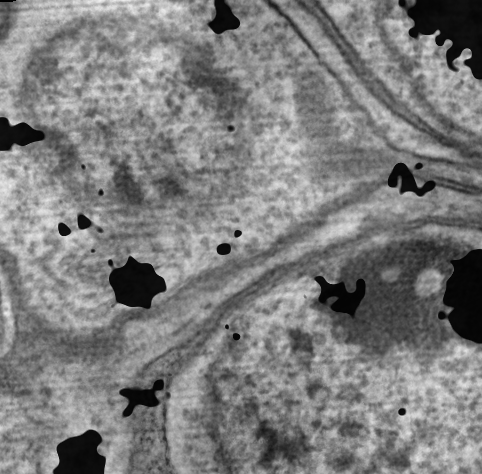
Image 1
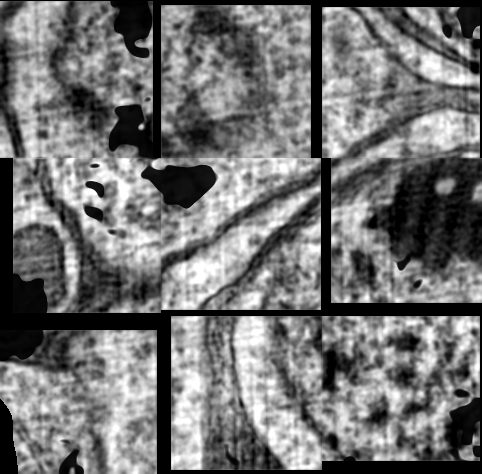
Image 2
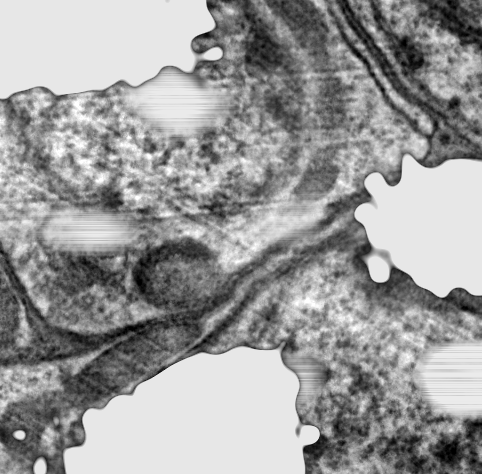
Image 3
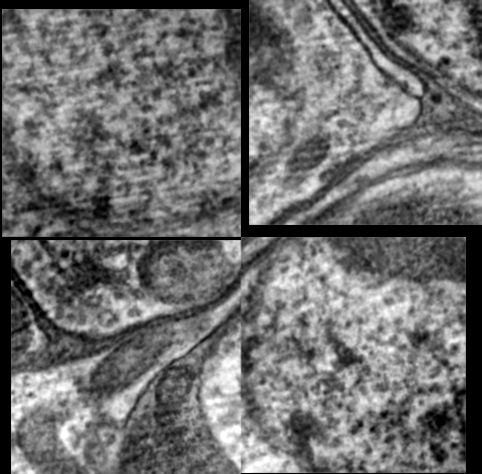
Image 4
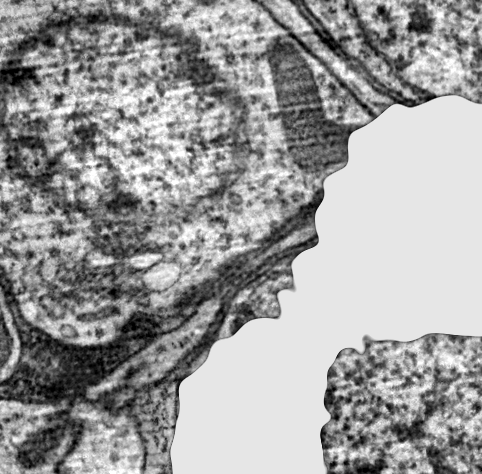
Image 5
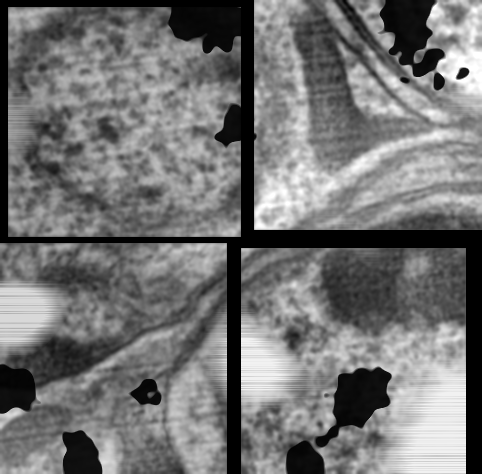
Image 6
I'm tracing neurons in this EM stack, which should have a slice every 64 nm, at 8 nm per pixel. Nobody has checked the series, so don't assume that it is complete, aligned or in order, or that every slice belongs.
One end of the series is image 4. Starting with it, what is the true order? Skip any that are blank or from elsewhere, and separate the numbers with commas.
4, 3, 6, 5, 1, 2

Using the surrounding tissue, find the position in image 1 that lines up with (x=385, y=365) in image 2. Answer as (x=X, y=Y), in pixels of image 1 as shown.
(x=326, y=448)

